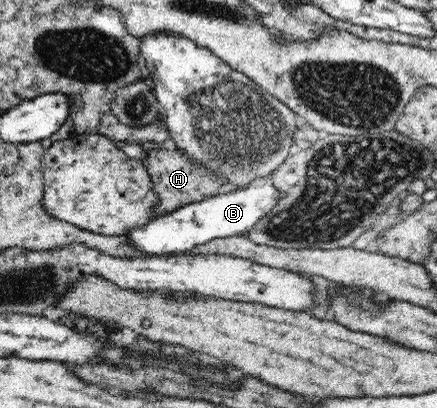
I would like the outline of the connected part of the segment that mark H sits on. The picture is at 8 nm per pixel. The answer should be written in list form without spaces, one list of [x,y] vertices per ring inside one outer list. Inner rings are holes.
[[[159,143],[158,148],[145,150],[147,160],[143,160],[145,169],[151,177],[151,185],[155,193],[159,195],[159,204],[155,208],[155,217],[167,214],[179,207],[201,202],[203,199],[221,194],[224,182],[218,176],[215,176],[206,170],[205,167],[193,163],[191,158],[185,156],[172,145]]]

